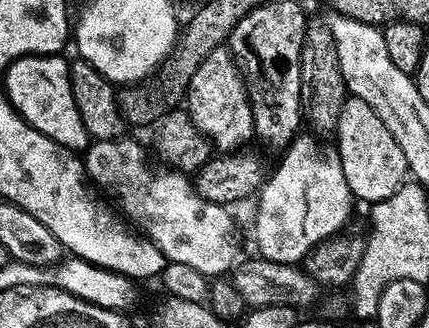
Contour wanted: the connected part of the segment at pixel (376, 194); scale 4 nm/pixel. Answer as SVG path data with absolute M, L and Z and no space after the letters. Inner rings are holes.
M348 96L337 120L334 141L339 141L337 155L341 168L344 169L345 180L352 195L365 204L385 200L397 192L400 185L408 177L405 152L401 152L401 144L397 144L382 123L377 112L363 99Z

